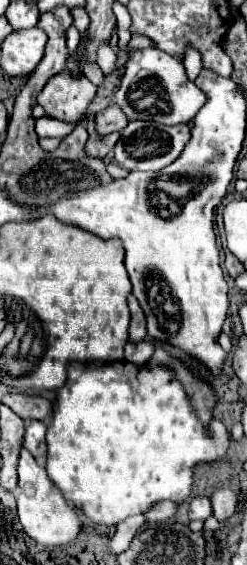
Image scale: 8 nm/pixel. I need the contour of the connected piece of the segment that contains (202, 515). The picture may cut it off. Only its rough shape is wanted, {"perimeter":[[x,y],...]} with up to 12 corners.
{"perimeter":[[193,497],[189,519],[205,521],[211,515],[207,497]]}

